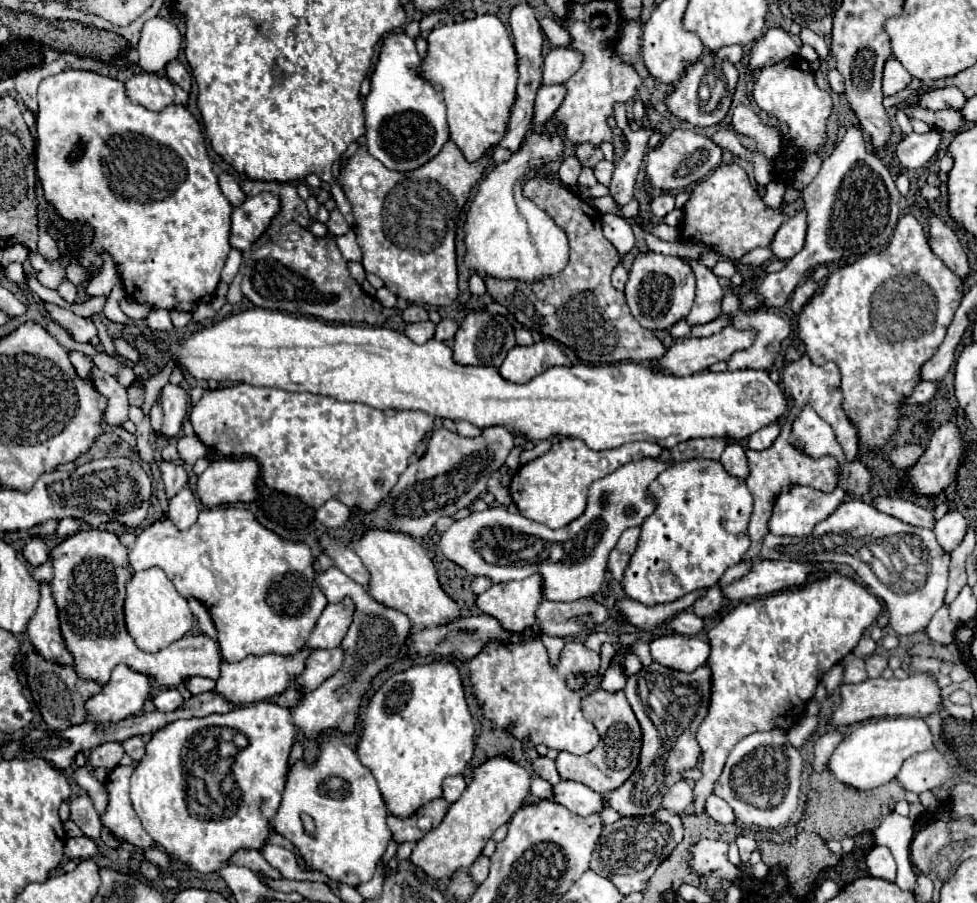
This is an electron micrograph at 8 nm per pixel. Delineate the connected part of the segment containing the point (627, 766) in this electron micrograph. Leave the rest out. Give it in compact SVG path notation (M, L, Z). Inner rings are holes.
M595 690L593 694L589 694L581 700L581 710L583 710L583 716L589 722L593 722L593 726L597 728L601 740L585 756L559 752L559 756L555 760L557 770L563 780L581 782L599 794L607 794L607 792L619 788L637 770L639 752L641 752L641 738L643 738L641 726L633 714L623 690L617 690L617 692Z

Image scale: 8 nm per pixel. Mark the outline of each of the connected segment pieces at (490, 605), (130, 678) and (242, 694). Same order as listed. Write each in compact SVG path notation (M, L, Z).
M533 574L525 580L493 584L487 592L477 596L477 606L503 622L507 630L527 630L537 624L535 612L543 600L543 580L539 574Z
M117 666L113 670L111 682L103 686L103 690L95 698L91 698L91 702L87 702L89 720L105 726L107 722L129 718L141 712L143 704L149 700L149 694L149 678L127 670L127 666Z
M303 648L299 654L295 654L295 658L265 654L265 656L247 656L245 660L237 662L237 664L221 662L221 666L219 666L221 674L215 680L213 692L221 694L233 706L243 706L243 704L253 704L253 702L275 698L275 696L283 694L283 690L287 686L291 686L291 678L295 676L295 670L299 670L299 666L303 666L303 658L307 658L307 654L311 654L311 650Z

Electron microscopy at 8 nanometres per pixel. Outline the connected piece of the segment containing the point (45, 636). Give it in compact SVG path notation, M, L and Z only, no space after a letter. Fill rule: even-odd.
M49 584L41 586L39 608L29 622L27 636L33 644L33 648L47 662L53 662L59 666L73 666L71 654L67 654L67 648L63 646L63 638L59 634L59 618L57 618L57 610L55 610L55 600L51 598Z

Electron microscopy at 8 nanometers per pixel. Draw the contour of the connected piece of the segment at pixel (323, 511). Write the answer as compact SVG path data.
M331 498L319 510L315 510L315 518L327 528L339 528L349 520L349 508L337 498Z

